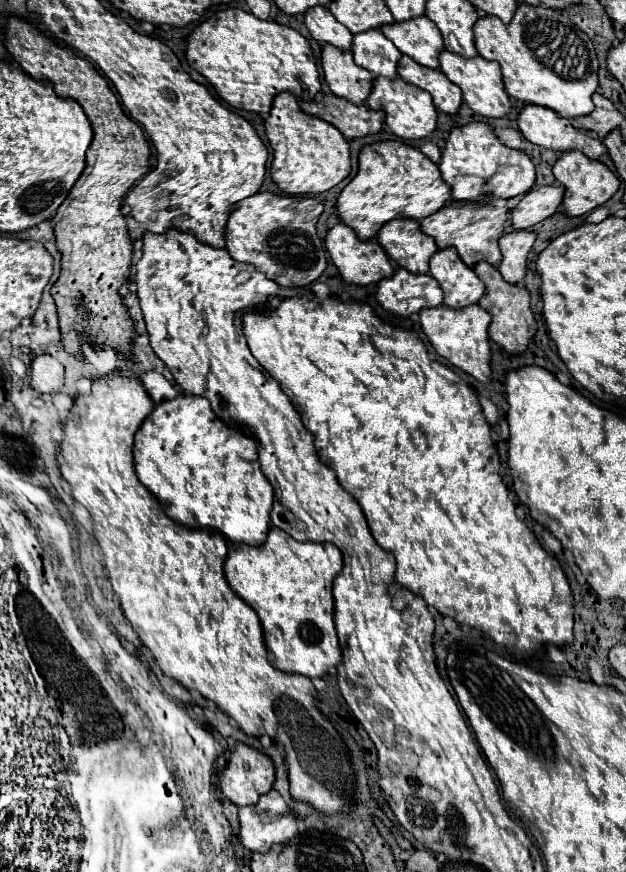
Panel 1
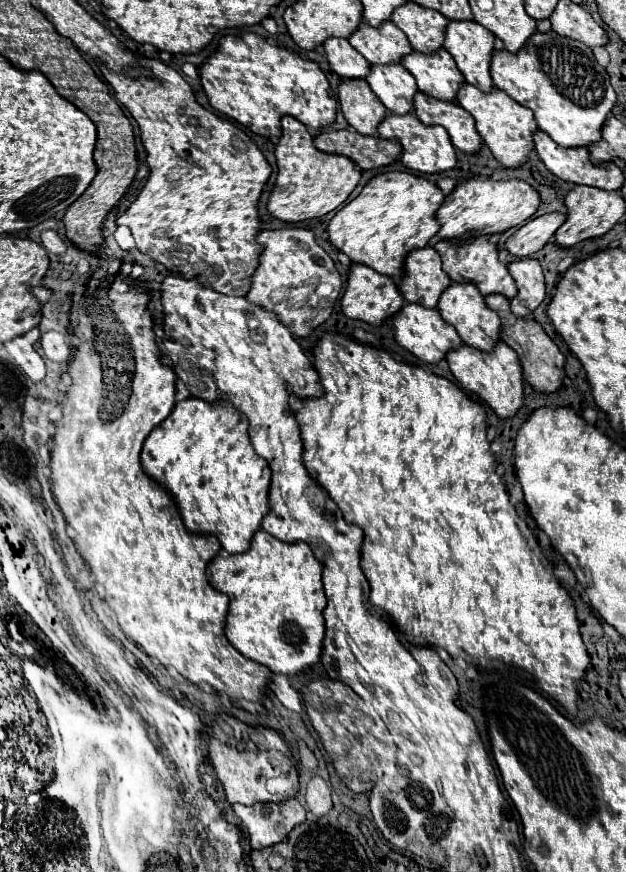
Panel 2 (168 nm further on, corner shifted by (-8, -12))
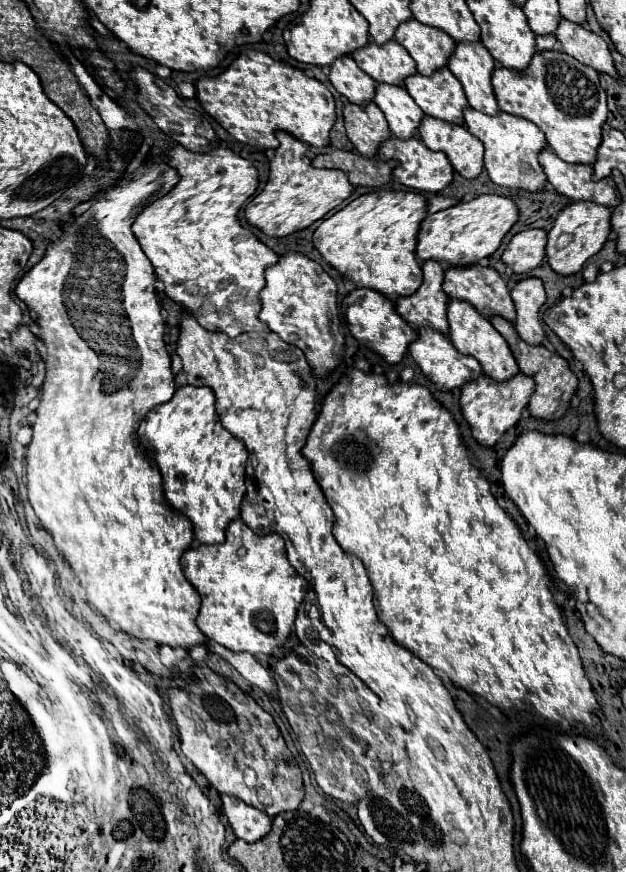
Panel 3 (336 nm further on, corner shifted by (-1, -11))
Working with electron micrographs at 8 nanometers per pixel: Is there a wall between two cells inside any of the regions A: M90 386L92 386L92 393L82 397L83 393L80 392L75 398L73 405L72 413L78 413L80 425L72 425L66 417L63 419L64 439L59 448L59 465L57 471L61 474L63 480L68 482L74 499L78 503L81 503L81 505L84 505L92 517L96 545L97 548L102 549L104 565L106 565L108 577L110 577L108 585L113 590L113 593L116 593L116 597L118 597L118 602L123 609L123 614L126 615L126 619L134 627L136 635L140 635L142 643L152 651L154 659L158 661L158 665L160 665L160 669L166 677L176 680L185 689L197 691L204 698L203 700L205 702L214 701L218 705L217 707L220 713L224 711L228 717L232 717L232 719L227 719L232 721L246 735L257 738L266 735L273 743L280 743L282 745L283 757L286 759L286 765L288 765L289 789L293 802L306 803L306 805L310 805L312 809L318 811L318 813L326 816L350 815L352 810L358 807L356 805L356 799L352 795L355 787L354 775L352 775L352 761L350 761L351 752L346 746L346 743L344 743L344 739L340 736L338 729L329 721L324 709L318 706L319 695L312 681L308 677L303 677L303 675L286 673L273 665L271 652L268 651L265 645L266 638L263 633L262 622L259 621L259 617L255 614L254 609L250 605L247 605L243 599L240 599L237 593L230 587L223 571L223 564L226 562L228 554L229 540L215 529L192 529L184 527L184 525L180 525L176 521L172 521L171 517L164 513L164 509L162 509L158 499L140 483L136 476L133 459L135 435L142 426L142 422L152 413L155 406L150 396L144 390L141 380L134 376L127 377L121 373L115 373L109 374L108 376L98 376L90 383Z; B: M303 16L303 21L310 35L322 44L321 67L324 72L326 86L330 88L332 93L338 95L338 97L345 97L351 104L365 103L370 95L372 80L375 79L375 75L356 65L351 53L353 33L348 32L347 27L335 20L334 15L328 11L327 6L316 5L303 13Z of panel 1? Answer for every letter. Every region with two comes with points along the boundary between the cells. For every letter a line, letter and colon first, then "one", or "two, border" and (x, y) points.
A: one
B: two, border (322, 44), (329, 43), (337, 48), (350, 50)

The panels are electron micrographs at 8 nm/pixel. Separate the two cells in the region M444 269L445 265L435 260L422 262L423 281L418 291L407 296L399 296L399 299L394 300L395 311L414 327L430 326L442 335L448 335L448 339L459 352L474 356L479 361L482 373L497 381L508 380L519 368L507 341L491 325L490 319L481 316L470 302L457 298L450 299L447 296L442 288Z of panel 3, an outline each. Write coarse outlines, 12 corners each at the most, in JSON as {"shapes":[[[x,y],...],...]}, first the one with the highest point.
{"shapes":[[[422,262],[418,291],[394,300],[414,327],[448,335],[445,265]],[[449,299],[448,339],[497,381],[519,370],[505,338],[470,302]]]}

